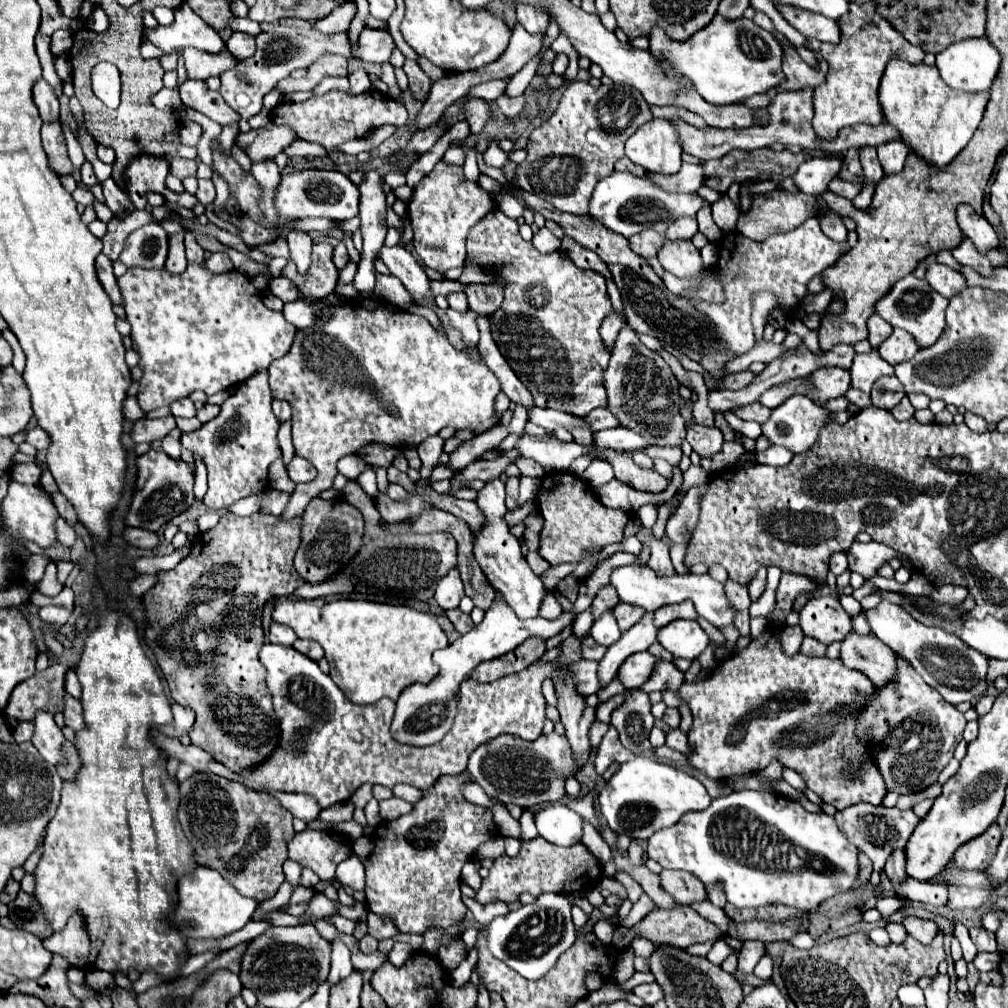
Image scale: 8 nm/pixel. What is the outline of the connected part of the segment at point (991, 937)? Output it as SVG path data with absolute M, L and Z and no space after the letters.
M975 927L975 929L969 929L969 935L971 935L971 939L979 951L997 951L995 933L991 933L983 927Z

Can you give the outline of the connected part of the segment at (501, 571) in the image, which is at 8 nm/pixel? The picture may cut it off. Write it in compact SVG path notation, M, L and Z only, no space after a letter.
M501 479L487 481L485 487L477 493L475 503L481 509L481 513L485 515L485 523L483 523L481 531L478 534L473 534L475 561L479 563L481 571L489 579L489 583L495 589L499 589L499 593L507 599L507 603L513 607L513 611L517 613L519 619L537 617L541 601L543 601L547 589L545 589L543 581L537 575L533 575L533 571L529 569L527 561L521 555L519 539L510 533L509 525L505 523L505 513L507 513L507 507L505 507L505 483Z

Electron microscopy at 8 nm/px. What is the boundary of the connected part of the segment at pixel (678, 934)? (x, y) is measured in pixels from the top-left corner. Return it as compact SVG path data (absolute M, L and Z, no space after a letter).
M679 907L679 909L653 909L641 923L637 923L633 929L623 929L619 927L613 935L613 943L619 947L619 949L625 949L629 947L631 939L633 937L647 937L649 941L653 941L655 945L671 945L671 947L679 947L679 949L685 949L693 943L705 943L705 941L717 941L723 937L723 933L715 927L715 925L709 925L709 921L705 921L699 913L695 913L691 907Z

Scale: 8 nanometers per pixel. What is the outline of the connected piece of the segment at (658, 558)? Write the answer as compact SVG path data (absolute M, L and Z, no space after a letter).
M641 529L641 531L637 533L637 537L639 537L639 541L641 541L643 545L649 547L651 555L649 555L647 565L649 565L655 573L659 573L659 575L671 575L671 573L675 573L673 563L671 563L671 559L669 559L669 547L667 547L663 541L655 539L649 529Z

